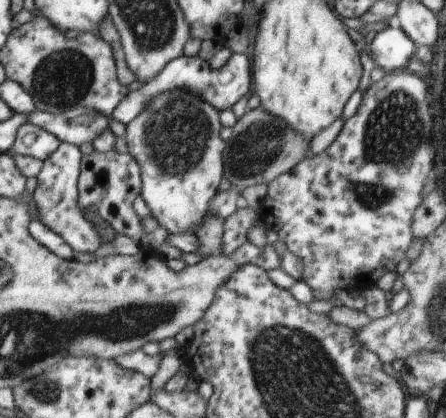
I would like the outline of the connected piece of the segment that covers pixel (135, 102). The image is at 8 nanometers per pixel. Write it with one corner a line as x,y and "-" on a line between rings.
234,53
229,60
219,69
213,69
207,61
203,61
197,56
179,56
173,61
166,63
157,77
149,80
140,89
129,92
113,110
112,117
129,124
142,110
161,94
172,92
173,90
186,90
190,94
195,94
198,98
203,98
211,103
213,107
223,110
231,110
231,107
245,97
251,91
251,61
247,55

